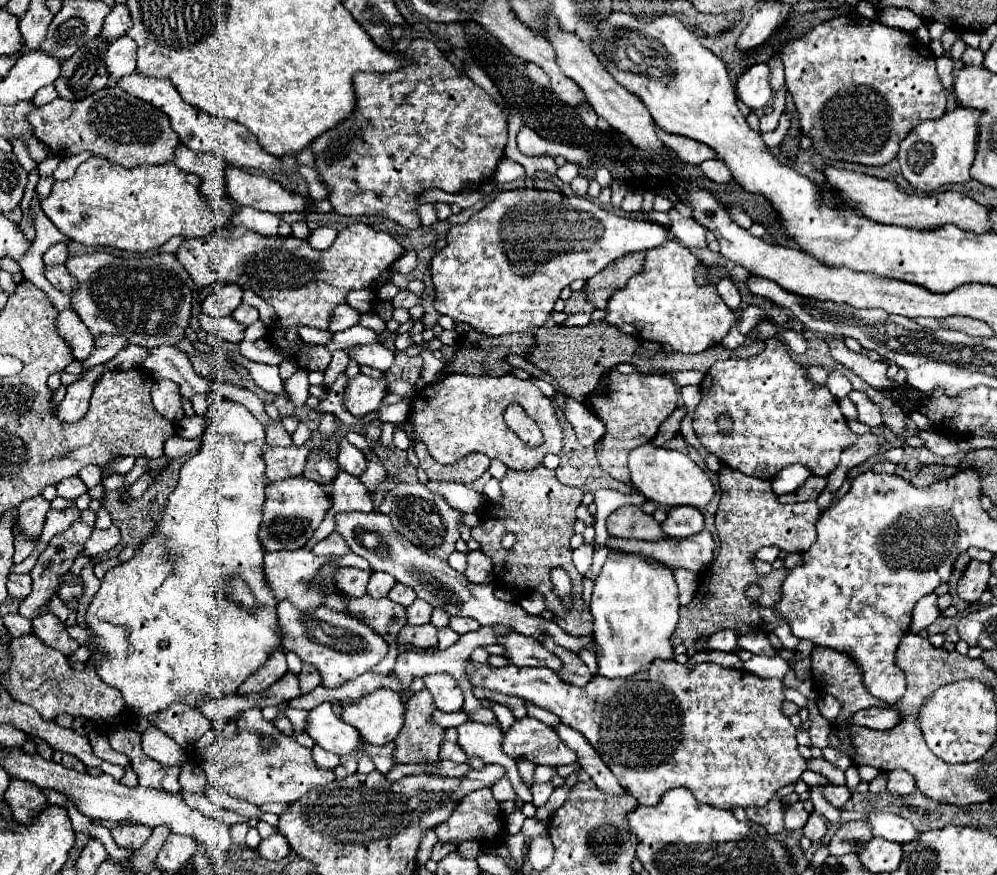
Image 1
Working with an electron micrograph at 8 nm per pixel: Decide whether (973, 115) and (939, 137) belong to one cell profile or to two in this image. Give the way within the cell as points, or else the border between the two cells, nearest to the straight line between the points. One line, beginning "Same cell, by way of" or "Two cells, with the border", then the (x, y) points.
Same cell, by way of (956, 130)

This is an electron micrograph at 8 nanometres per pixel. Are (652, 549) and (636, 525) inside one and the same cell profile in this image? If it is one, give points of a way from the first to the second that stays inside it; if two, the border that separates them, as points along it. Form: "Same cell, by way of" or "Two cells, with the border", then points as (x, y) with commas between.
Two cells, with the border (609, 533), (620, 538), (640, 539), (643, 541), (652, 542), (658, 540), (671, 539)

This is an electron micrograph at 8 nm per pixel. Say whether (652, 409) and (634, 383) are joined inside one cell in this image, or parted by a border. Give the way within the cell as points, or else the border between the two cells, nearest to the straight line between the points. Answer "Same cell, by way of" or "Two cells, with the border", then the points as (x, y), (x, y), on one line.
Same cell, by way of (646, 394)

